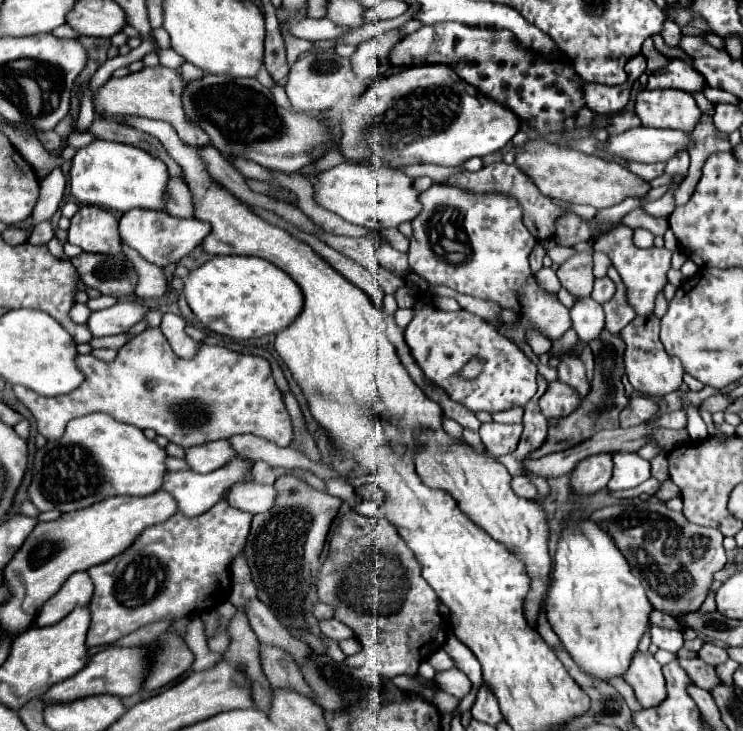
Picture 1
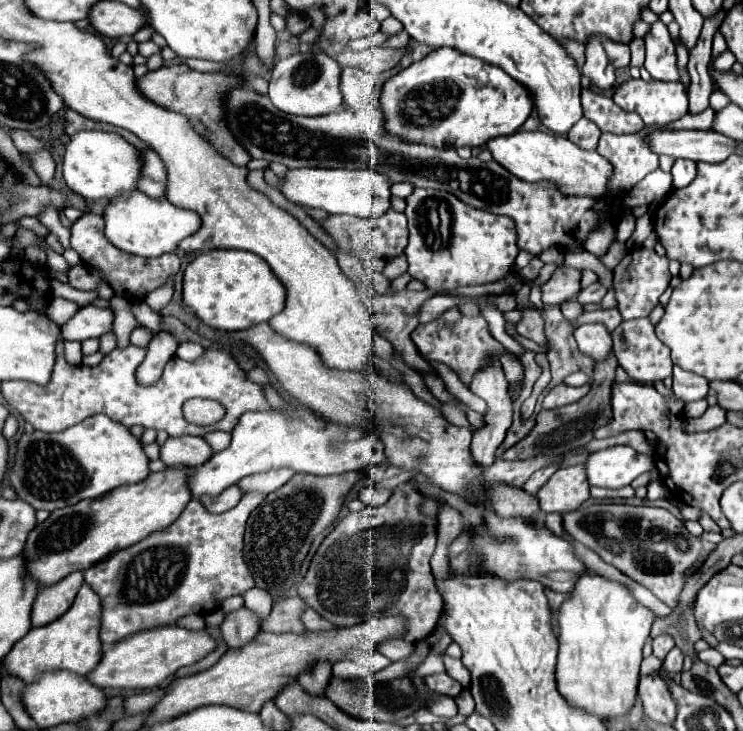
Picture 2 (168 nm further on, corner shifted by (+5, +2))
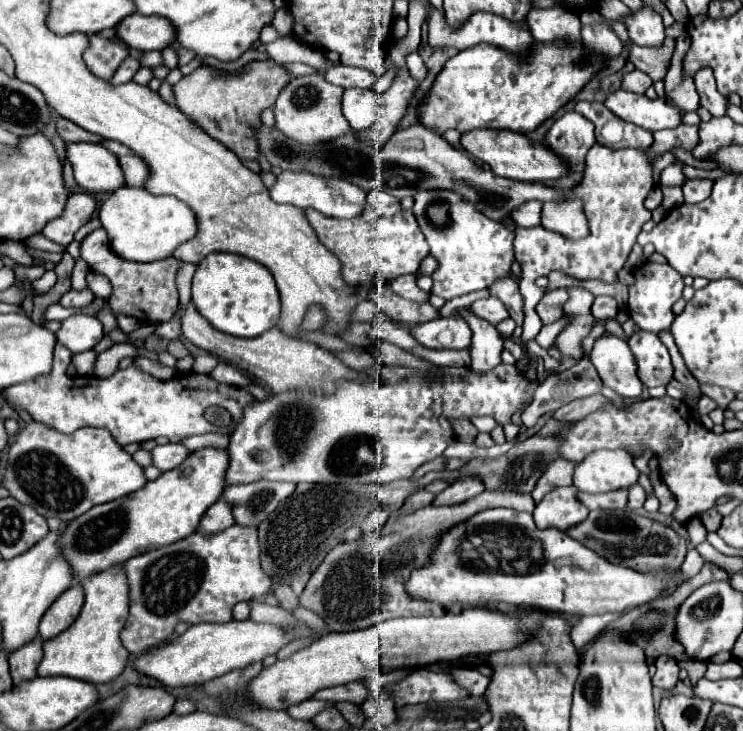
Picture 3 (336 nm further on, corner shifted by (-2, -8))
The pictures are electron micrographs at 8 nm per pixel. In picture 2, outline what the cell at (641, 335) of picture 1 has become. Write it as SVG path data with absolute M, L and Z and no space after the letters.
M649 318L625 320L611 334L613 334L613 352L617 356L617 362L635 382L653 384L653 382L659 382L667 376L671 376L673 362L669 356L669 348L655 336L655 328Z

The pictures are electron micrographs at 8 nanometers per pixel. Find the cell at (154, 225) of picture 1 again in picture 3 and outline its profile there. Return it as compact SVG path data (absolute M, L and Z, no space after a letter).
M120 188L100 208L100 222L108 232L112 250L124 260L152 262L174 254L174 250L192 240L198 232L198 222L188 204L172 196L154 196L146 188Z

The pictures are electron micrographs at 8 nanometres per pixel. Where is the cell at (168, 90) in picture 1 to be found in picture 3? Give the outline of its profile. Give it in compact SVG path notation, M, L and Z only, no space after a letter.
M272 60L250 62L246 64L246 70L238 74L216 74L212 68L200 66L200 70L194 70L190 76L182 76L182 80L172 86L172 92L176 108L196 122L204 132L220 140L240 160L256 160L256 126L260 124L260 112L268 106L274 106L288 80L290 74Z

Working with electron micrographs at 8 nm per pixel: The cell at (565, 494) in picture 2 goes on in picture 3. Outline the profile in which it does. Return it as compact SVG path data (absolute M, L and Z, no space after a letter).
M574 484L552 490L534 508L534 520L540 528L554 526L566 530L568 526L582 522L586 516L588 508L578 500L578 488Z

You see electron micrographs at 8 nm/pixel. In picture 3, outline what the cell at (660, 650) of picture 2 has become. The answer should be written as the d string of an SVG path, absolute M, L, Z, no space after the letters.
M658 656L656 658L656 674L652 678L652 684L662 690L672 690L678 682L678 662L670 656Z

